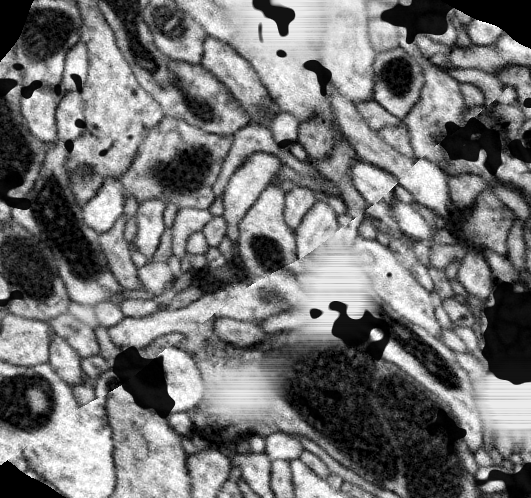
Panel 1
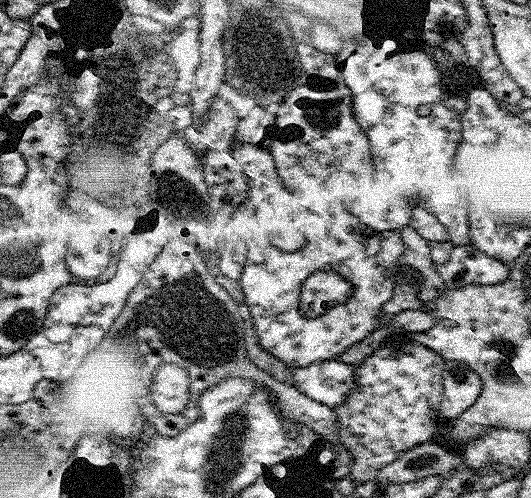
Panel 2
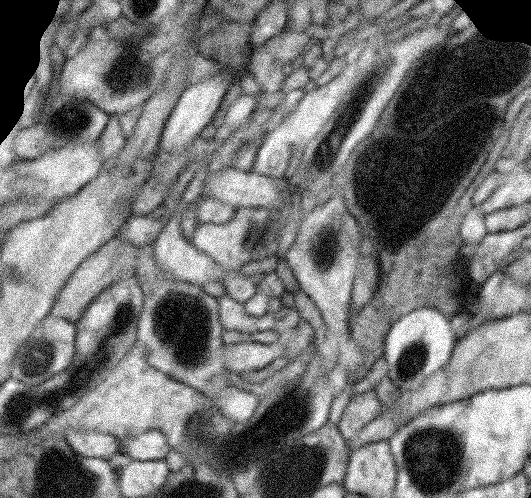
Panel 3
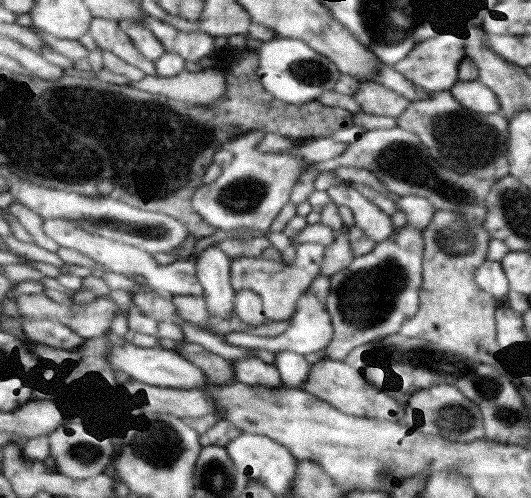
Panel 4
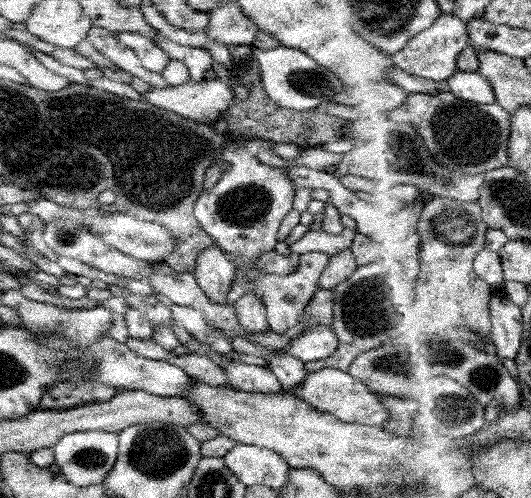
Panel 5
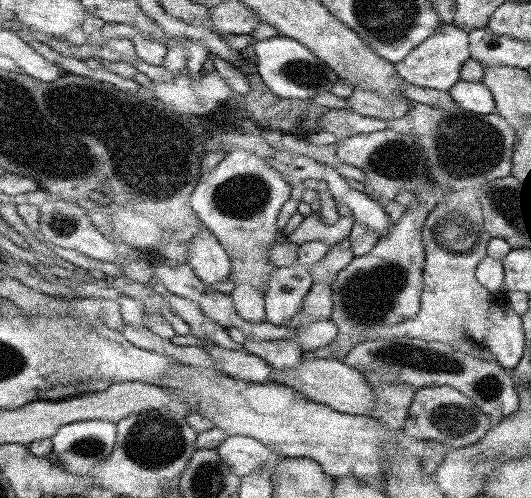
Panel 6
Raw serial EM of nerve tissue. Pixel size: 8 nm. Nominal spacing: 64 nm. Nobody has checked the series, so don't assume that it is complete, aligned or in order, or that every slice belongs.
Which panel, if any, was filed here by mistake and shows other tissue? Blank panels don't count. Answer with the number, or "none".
2

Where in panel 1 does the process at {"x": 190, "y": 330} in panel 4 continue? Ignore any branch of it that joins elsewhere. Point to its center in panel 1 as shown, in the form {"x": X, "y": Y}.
{"x": 252, "y": 137}

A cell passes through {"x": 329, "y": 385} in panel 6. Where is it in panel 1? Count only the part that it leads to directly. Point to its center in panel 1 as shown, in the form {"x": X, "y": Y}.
{"x": 224, "y": 62}

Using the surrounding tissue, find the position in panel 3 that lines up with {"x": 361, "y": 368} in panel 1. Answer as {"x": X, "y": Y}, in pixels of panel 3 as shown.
{"x": 386, "y": 153}

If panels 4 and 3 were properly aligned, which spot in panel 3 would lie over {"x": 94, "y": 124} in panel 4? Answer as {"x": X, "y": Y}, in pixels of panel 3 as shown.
{"x": 447, "y": 139}

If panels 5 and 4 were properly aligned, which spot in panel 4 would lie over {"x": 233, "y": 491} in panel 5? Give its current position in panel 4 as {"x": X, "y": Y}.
{"x": 231, "y": 481}

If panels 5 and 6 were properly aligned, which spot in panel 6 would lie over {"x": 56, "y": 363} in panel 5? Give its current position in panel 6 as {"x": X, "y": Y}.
{"x": 54, "y": 353}

